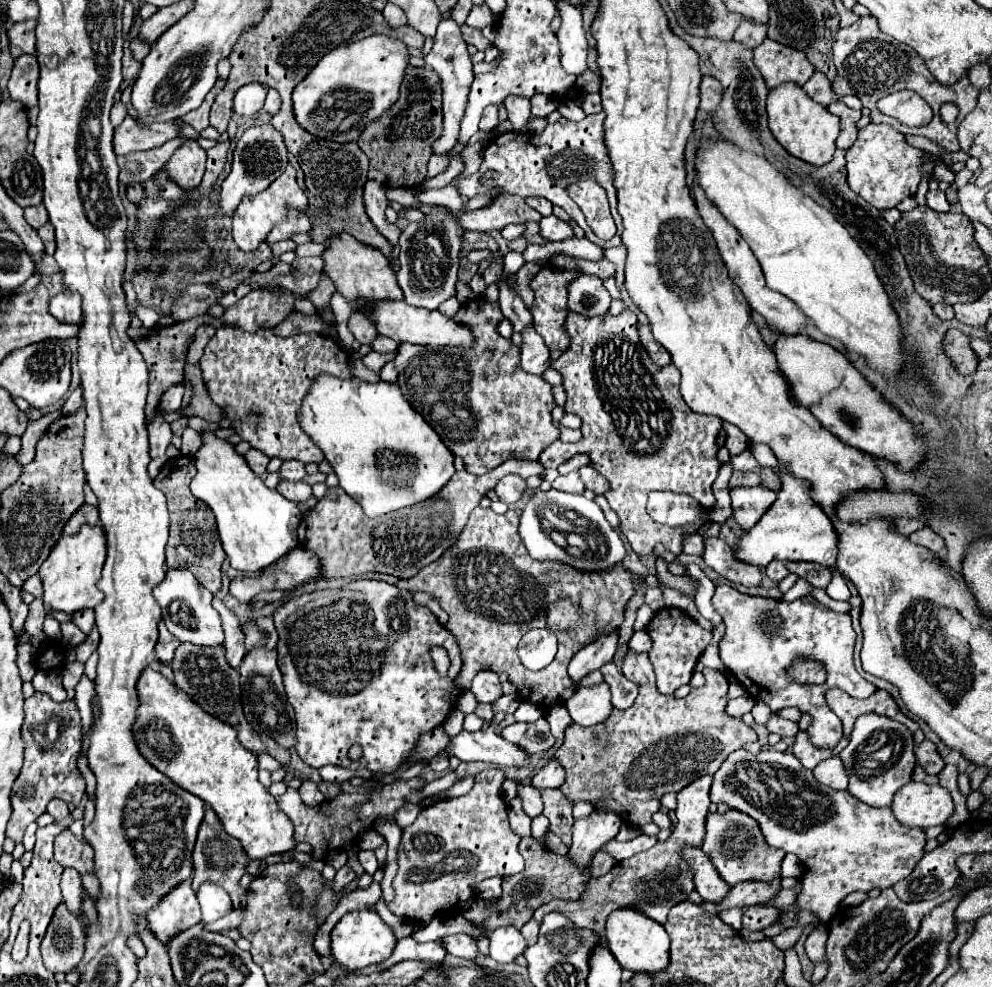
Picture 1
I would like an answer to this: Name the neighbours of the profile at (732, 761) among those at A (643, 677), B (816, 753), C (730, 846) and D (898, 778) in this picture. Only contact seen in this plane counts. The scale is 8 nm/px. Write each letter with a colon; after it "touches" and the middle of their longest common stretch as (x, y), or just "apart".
A: touches (726, 757)
B: touches (800, 762)
C: touches (760, 828)
D: touches (864, 801)

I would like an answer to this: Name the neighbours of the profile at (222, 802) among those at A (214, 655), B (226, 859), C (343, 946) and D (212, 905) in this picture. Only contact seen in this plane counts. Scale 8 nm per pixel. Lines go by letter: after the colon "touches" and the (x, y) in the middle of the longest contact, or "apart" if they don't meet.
A: touches (215, 717)
B: touches (227, 832)
C: apart
D: apart

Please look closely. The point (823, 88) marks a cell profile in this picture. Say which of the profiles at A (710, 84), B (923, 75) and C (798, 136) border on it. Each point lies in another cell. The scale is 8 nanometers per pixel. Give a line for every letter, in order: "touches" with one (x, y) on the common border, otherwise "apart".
A: apart
B: touches (833, 90)
C: touches (812, 97)

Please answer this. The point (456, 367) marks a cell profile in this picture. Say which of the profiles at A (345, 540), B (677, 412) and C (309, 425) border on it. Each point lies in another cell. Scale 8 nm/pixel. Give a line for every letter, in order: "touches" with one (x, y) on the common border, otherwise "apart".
A: touches (499, 465)
B: touches (546, 447)
C: touches (424, 419)

